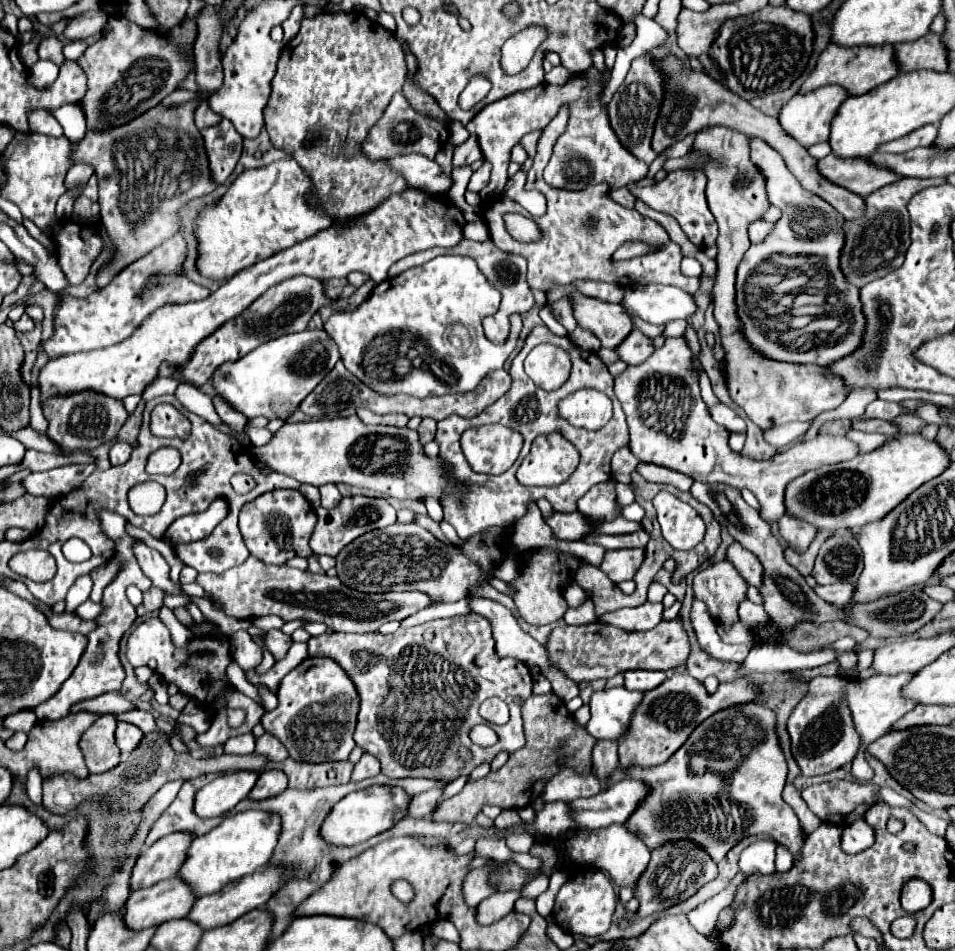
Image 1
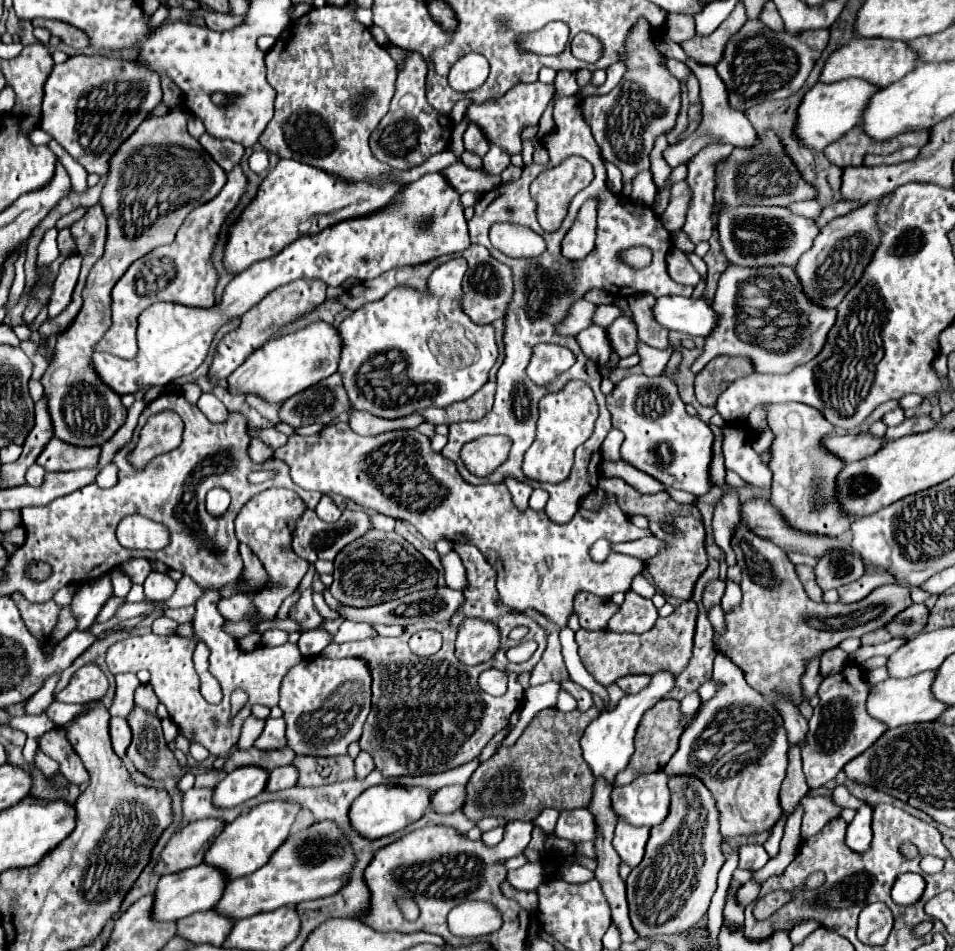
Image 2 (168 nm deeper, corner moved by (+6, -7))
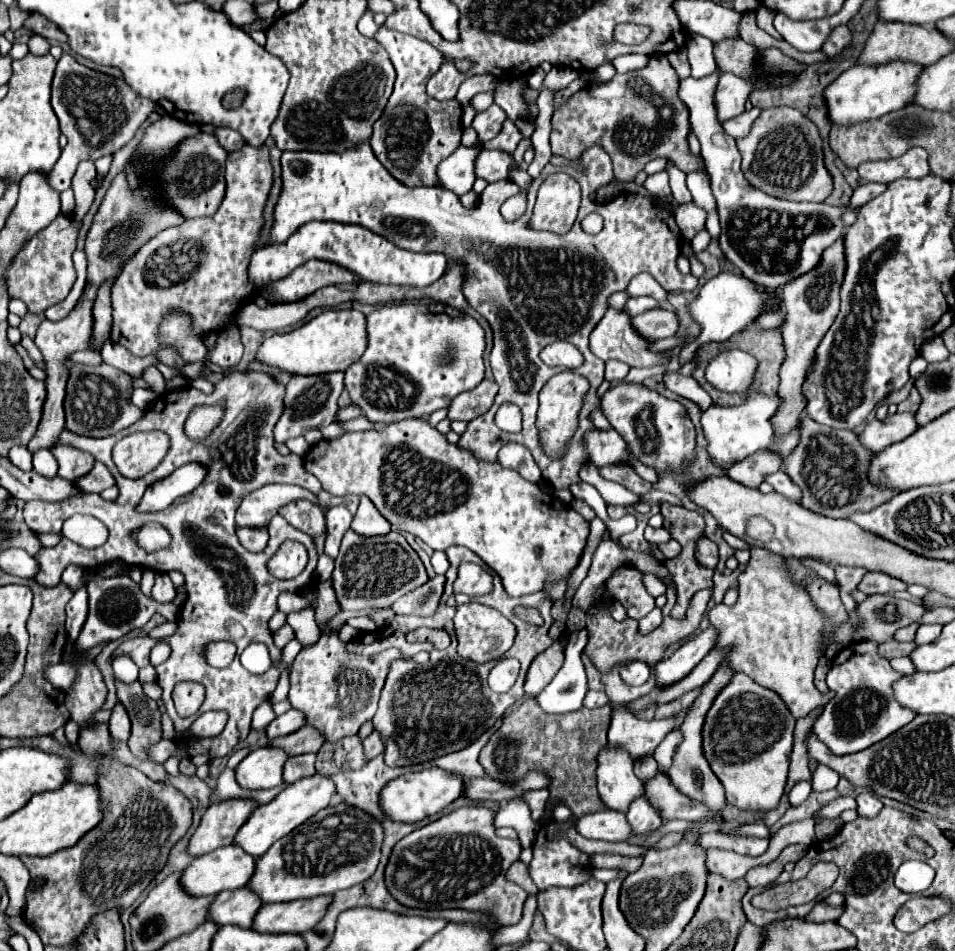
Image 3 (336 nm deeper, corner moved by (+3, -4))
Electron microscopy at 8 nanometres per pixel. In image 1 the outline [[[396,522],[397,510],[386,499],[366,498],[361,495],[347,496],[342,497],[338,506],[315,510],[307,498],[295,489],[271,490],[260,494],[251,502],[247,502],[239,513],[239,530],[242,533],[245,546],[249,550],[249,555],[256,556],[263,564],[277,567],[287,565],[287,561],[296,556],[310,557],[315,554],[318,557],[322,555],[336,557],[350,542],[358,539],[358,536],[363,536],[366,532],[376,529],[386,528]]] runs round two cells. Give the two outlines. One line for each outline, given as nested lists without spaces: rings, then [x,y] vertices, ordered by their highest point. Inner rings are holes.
[[[295,489],[271,490],[255,497],[240,509],[239,530],[249,555],[256,556],[263,564],[282,567],[296,556],[312,556],[310,535],[316,521],[316,510],[301,492]]]
[[[361,495],[342,497],[338,506],[316,510],[316,516],[316,527],[310,535],[310,548],[318,557],[322,555],[336,557],[350,542],[358,539],[358,536],[397,522],[397,510],[386,499],[366,498]]]

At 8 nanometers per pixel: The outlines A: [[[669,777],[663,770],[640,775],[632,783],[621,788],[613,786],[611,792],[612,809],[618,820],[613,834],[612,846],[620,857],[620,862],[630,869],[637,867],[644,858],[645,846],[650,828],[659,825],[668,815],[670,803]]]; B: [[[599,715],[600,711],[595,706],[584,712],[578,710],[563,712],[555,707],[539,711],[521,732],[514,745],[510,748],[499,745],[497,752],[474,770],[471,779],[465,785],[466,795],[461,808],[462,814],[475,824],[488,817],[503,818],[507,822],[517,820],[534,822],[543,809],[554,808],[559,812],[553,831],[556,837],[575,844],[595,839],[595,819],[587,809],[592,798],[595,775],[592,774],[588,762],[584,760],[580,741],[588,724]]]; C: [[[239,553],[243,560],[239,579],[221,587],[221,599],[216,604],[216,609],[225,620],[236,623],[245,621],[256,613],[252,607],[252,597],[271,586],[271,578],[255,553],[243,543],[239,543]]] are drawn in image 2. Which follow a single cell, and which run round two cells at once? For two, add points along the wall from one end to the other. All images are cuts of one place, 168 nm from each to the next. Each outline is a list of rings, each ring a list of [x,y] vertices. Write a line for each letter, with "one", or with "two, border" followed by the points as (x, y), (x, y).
A: two, border (618, 821), (620, 819), (632, 825), (645, 825), (649, 828)
B: two, border (586, 808), (576, 807), (574, 809), (563, 809), (559, 812)
C: two, border (251, 597), (242, 592), (227, 598), (221, 598)

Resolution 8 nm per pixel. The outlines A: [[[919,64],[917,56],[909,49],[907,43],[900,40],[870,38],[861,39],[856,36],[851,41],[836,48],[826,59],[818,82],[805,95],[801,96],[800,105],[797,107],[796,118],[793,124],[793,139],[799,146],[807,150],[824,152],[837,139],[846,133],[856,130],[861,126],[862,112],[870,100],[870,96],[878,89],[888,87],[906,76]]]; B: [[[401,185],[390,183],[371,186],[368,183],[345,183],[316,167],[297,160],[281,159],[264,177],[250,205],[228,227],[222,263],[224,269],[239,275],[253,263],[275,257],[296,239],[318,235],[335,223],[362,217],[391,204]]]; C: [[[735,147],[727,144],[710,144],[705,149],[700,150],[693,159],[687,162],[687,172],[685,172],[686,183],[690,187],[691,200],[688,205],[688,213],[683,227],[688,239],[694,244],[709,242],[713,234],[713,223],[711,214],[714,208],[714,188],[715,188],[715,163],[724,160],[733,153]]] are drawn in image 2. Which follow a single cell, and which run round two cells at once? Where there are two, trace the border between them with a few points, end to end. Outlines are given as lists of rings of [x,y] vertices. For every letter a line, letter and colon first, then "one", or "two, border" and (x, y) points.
A: two, border (818, 82), (829, 83), (856, 77), (879, 87)
B: one
C: one

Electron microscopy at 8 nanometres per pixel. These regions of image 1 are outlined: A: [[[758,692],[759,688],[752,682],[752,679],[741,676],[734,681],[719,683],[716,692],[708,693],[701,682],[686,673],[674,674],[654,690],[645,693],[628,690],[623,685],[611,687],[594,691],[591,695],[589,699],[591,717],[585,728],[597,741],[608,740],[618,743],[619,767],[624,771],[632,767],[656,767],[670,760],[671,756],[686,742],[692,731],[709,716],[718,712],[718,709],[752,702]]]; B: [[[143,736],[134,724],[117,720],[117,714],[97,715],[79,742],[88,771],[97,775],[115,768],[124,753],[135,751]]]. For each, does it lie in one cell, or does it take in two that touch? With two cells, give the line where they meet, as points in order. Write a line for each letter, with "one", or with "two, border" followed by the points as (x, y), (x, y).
A: two, border (644, 693), (640, 703), (634, 709), (627, 732), (618, 743)
B: two, border (118, 720), (114, 731), (114, 740), (122, 755)

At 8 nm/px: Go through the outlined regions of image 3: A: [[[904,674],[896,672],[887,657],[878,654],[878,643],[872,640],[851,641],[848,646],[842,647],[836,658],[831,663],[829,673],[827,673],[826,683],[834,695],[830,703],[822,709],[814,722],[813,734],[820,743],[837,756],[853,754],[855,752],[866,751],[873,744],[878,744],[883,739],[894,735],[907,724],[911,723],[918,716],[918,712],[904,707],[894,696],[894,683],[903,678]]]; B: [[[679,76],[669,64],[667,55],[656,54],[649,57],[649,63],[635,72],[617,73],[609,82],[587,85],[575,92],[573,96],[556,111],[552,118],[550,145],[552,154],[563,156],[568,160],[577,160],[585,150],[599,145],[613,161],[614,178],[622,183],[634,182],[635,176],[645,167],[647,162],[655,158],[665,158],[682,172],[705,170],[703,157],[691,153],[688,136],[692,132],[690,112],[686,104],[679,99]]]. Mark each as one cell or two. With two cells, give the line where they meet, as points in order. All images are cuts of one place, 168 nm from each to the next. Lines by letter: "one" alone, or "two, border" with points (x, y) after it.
A: one
B: one

